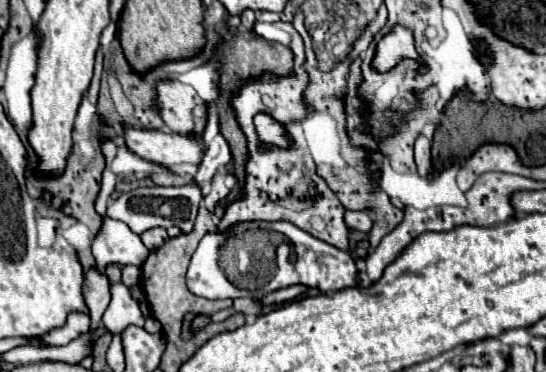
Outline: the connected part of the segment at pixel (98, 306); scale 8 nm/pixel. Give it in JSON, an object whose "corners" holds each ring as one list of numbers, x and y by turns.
{"corners":[[96,267,84,275,82,291,84,291,84,298,91,316,91,333,94,333,94,329,101,324,102,315,110,302,110,289,106,279,108,277,100,275]]}

